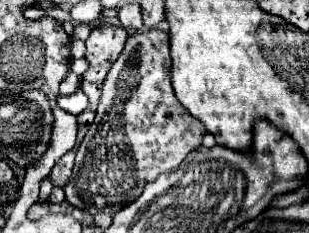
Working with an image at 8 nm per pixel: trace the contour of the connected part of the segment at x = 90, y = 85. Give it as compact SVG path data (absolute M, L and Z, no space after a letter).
M97 25L93 27L89 39L85 41L87 45L87 53L85 59L89 61L89 69L83 73L83 93L87 93L89 97L89 107L77 115L77 125L79 125L79 133L77 133L77 145L81 143L83 135L87 133L93 117L95 117L95 109L97 109L97 101L101 95L101 85L105 81L105 75L109 73L111 65L117 61L123 45L127 39L127 31L119 25Z

